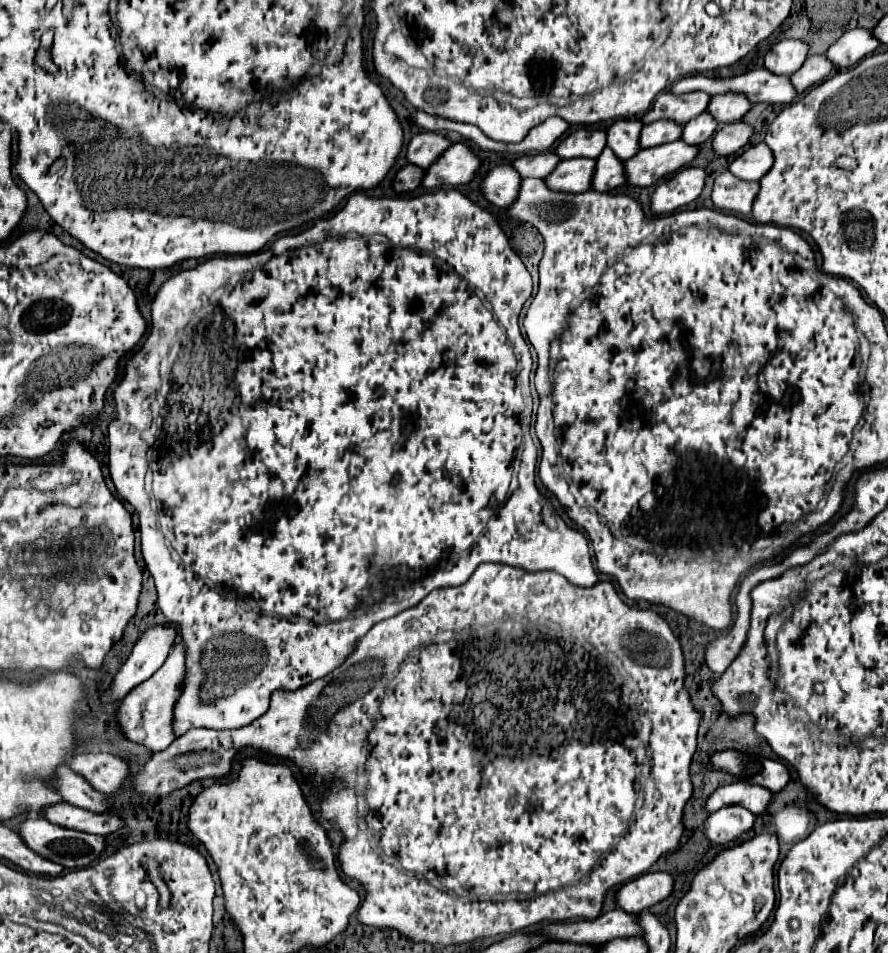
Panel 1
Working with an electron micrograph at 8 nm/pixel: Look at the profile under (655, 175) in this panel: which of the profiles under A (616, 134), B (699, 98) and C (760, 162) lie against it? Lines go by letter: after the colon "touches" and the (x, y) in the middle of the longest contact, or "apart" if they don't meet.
A: touches (633, 156)
B: apart
C: apart

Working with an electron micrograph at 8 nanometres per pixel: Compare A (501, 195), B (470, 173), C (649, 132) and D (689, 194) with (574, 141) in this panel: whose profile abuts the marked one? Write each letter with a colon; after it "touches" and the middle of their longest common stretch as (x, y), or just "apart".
A: apart
B: apart
C: apart
D: apart

